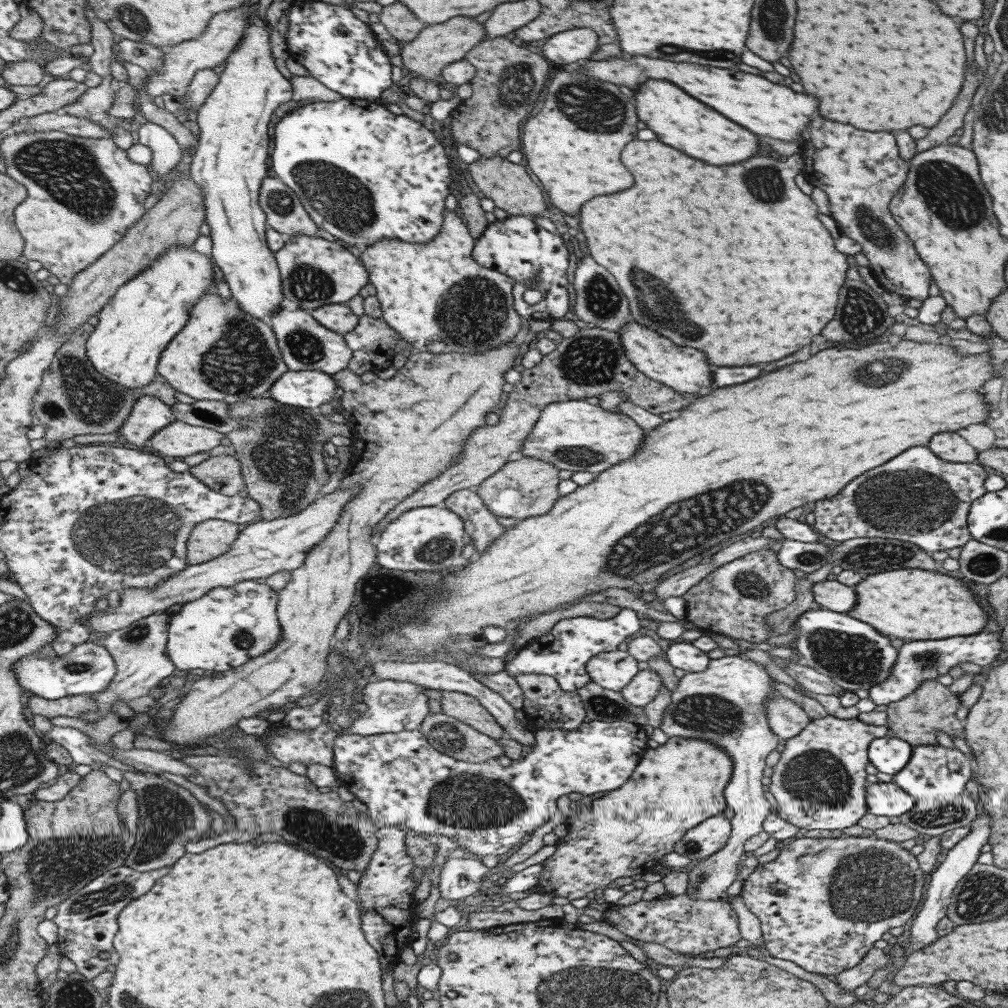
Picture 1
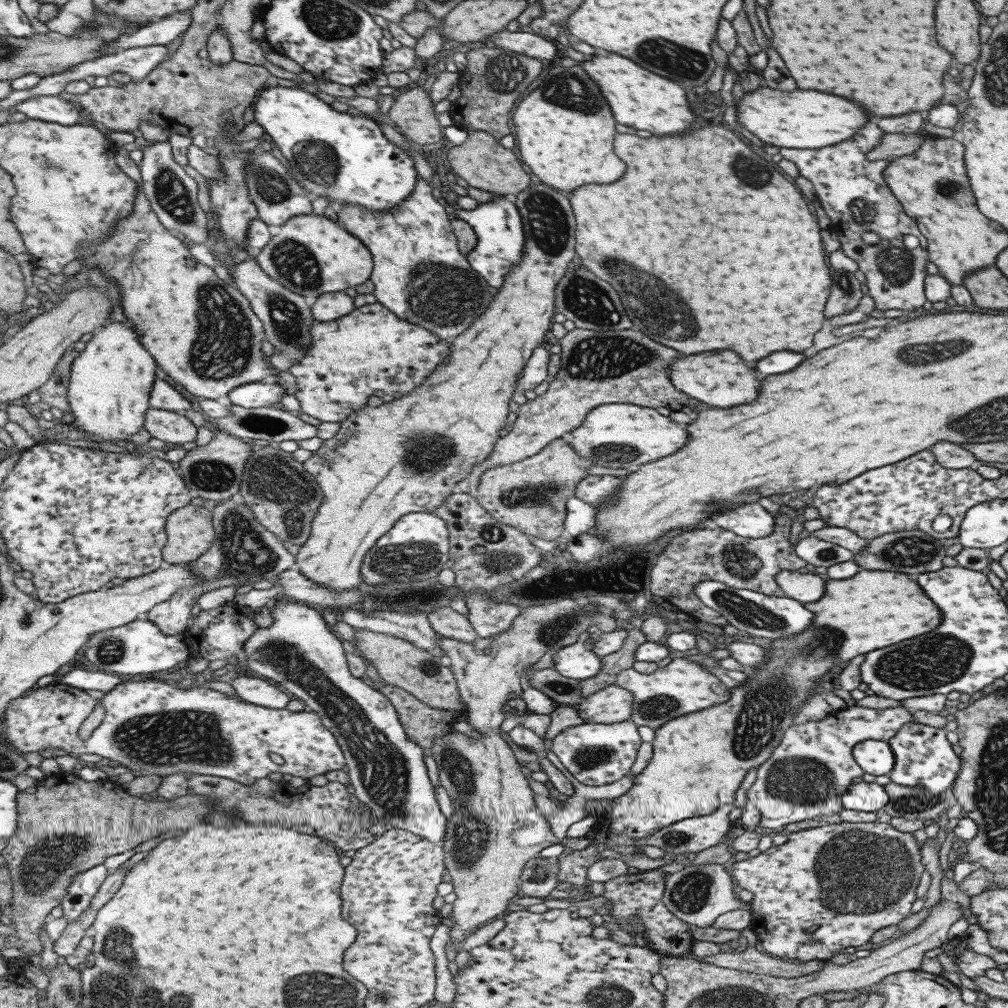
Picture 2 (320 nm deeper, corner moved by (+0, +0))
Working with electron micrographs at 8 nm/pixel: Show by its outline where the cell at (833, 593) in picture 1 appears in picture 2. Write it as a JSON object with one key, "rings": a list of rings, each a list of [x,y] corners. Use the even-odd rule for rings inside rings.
{"rings":[[[779,570],[774,579],[784,596],[797,602],[815,602],[823,596],[824,580],[815,573]]]}

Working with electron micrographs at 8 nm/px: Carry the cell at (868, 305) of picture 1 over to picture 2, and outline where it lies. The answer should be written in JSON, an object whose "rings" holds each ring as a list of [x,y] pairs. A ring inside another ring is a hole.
{"rings":[[[837,270],[837,274],[839,278],[833,278],[831,292],[825,304],[825,318],[849,313],[855,309],[862,297],[859,280],[854,279],[852,273]]]}

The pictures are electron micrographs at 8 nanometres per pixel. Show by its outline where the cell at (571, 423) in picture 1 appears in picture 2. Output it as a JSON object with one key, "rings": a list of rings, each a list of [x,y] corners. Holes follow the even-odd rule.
{"rings":[[[614,403],[591,409],[582,423],[565,437],[575,452],[591,459],[592,464],[633,471],[642,464],[677,452],[687,442],[687,430],[654,409]]]}

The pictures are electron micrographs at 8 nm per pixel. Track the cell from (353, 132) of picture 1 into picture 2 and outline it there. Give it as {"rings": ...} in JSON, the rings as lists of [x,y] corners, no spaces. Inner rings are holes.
{"rings":[[[276,85],[260,89],[256,96],[257,100],[252,104],[253,120],[263,128],[264,134],[269,135],[283,158],[289,160],[292,178],[311,198],[326,196],[330,200],[329,205],[349,203],[377,212],[392,209],[410,193],[417,176],[413,161],[405,151],[385,139],[375,117],[365,117],[353,111],[335,111],[313,93],[297,87]]]}

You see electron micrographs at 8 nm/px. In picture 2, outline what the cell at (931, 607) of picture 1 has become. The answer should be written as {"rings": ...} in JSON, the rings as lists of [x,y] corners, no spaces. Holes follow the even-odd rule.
{"rings":[[[861,568],[857,571],[851,578],[846,578],[845,580],[831,580],[828,579],[824,581],[824,590],[823,596],[819,600],[810,603],[802,603],[807,610],[811,611],[813,614],[811,619],[811,624],[803,629],[800,633],[791,635],[790,637],[785,637],[782,639],[771,639],[771,645],[769,646],[769,651],[766,651],[766,659],[763,661],[762,665],[759,665],[753,673],[745,674],[748,675],[746,681],[739,686],[730,688],[728,690],[728,699],[725,702],[714,704],[709,708],[695,711],[694,713],[689,713],[686,715],[681,715],[677,718],[669,719],[667,722],[664,722],[659,728],[654,729],[654,737],[650,742],[651,747],[653,748],[653,756],[647,762],[645,768],[642,772],[634,776],[633,784],[627,793],[619,796],[617,799],[613,799],[611,802],[611,807],[609,812],[603,816],[597,816],[598,822],[591,828],[591,832],[588,834],[591,840],[594,840],[595,843],[591,843],[585,849],[571,851],[571,853],[562,852],[558,857],[558,873],[557,873],[557,882],[566,882],[571,885],[567,891],[572,889],[580,889],[584,886],[586,869],[589,865],[593,864],[597,858],[597,854],[603,849],[608,849],[608,846],[611,845],[621,845],[625,846],[634,846],[633,842],[637,839],[645,838],[651,836],[653,832],[657,832],[659,828],[663,829],[667,826],[673,825],[673,822],[697,818],[701,816],[709,816],[717,810],[718,806],[730,804],[734,801],[734,793],[740,787],[740,783],[743,780],[743,777],[747,774],[747,770],[751,768],[760,767],[763,762],[767,761],[767,758],[771,755],[771,751],[779,745],[779,741],[783,736],[783,733],[789,726],[793,724],[793,717],[799,709],[803,706],[803,703],[806,701],[808,694],[812,692],[815,688],[816,682],[818,683],[821,680],[821,676],[825,676],[833,666],[837,666],[840,662],[847,662],[851,660],[853,656],[857,654],[867,654],[868,652],[895,644],[896,642],[901,642],[907,640],[908,638],[913,638],[919,636],[920,634],[925,634],[929,630],[933,630],[940,621],[940,612],[939,609],[931,602],[925,598],[925,593],[919,590],[919,585],[914,581],[912,576],[899,572],[889,572],[887,570],[867,570]]]}

